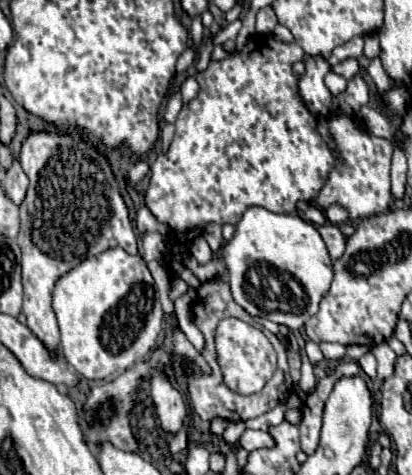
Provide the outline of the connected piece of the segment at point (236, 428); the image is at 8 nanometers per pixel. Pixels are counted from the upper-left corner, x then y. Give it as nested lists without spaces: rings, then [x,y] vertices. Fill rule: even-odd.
[[[239,420],[239,422],[231,422],[229,426],[227,426],[227,430],[223,432],[223,440],[227,442],[227,444],[233,444],[235,440],[239,440],[239,436],[243,434],[243,430],[245,430],[245,424]]]

